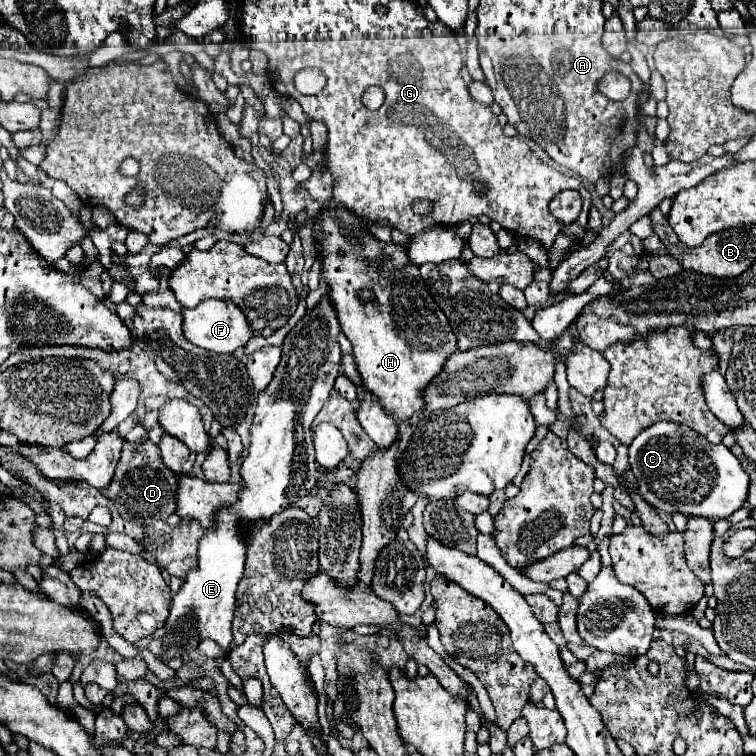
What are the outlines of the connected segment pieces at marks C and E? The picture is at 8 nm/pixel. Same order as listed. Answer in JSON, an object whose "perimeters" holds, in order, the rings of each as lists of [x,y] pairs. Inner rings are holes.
{"perimeters":[[[[661,421],[639,433],[629,445],[629,463],[641,497],[659,513],[683,513],[719,521],[747,503],[749,473],[741,461],[723,443],[713,445],[679,423]]],[[[327,295],[321,297],[319,305],[307,313],[285,337],[283,343],[283,355],[275,369],[275,375],[267,389],[259,393],[257,409],[251,425],[251,439],[249,439],[249,453],[241,463],[239,475],[241,475],[241,491],[237,495],[237,501],[231,505],[221,505],[215,511],[213,525],[203,533],[197,549],[197,567],[191,569],[181,585],[181,589],[171,599],[171,613],[165,623],[165,637],[163,645],[167,647],[161,659],[169,657],[183,657],[187,651],[183,647],[195,647],[197,641],[212,637],[223,649],[231,643],[231,621],[235,611],[235,591],[237,583],[243,575],[245,567],[245,555],[247,555],[247,533],[255,525],[267,523],[275,513],[285,511],[287,507],[293,507],[299,497],[307,495],[317,481],[317,461],[313,451],[313,439],[311,439],[311,423],[315,415],[321,411],[323,403],[327,401],[333,383],[341,369],[341,349],[337,343],[337,335],[341,333],[337,315],[327,299]]]]}

